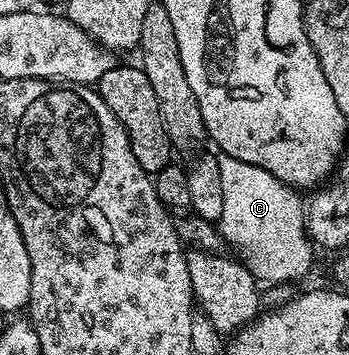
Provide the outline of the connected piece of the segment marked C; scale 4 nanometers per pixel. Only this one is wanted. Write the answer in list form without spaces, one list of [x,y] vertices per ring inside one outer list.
[[[223,154],[217,156],[217,161],[220,189],[224,189],[224,209],[220,209],[216,226],[223,240],[239,251],[237,254],[245,260],[255,280],[282,283],[285,279],[300,278],[309,269],[315,251],[306,234],[304,199],[298,196],[301,194],[272,177],[272,173],[248,165],[248,161],[236,161],[236,157]]]

